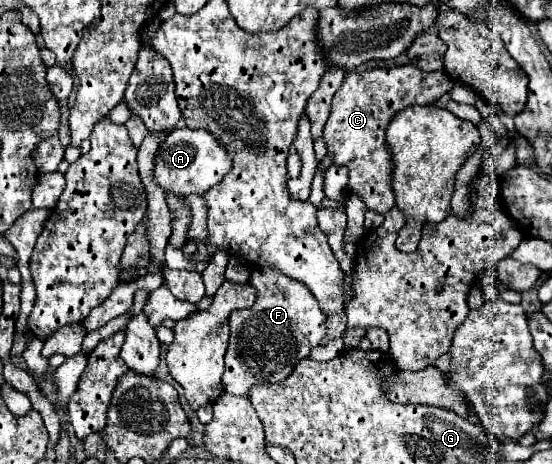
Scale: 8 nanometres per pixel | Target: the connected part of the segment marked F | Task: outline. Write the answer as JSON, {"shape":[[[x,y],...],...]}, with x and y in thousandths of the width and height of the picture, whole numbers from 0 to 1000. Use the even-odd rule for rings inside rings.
{"shape":[[[498,575],[458,580],[455,614],[466,627],[458,662],[422,670],[415,683],[418,726],[408,761],[408,804],[404,834],[422,851],[451,851],[458,830],[505,825],[527,808],[531,791],[560,765],[560,752],[578,744],[589,726],[589,679],[563,636],[563,627],[520,601]]]}

